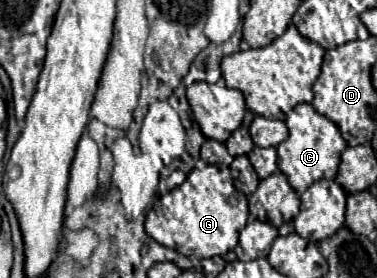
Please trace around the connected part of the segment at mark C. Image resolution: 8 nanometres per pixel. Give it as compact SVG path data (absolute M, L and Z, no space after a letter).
M297 104L287 114L285 124L289 128L289 138L277 146L277 156L279 156L277 166L287 176L295 192L303 194L309 188L309 184L321 178L333 180L339 168L341 152L347 148L347 142L343 140L339 128L323 114L319 114L311 104Z

